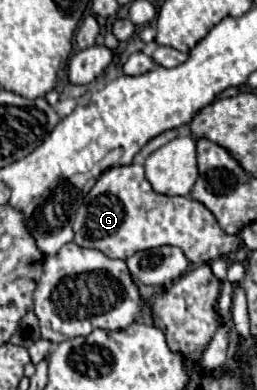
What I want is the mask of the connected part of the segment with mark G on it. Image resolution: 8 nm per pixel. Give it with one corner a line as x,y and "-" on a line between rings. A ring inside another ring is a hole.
143,165
111,167
103,171
85,201
77,209
73,221
75,243
89,249
99,249
113,259
127,259
137,251
173,245
183,249
193,265
209,263
221,255
241,247
241,235
227,235
217,223
215,215
191,197
169,197
155,193
145,177

